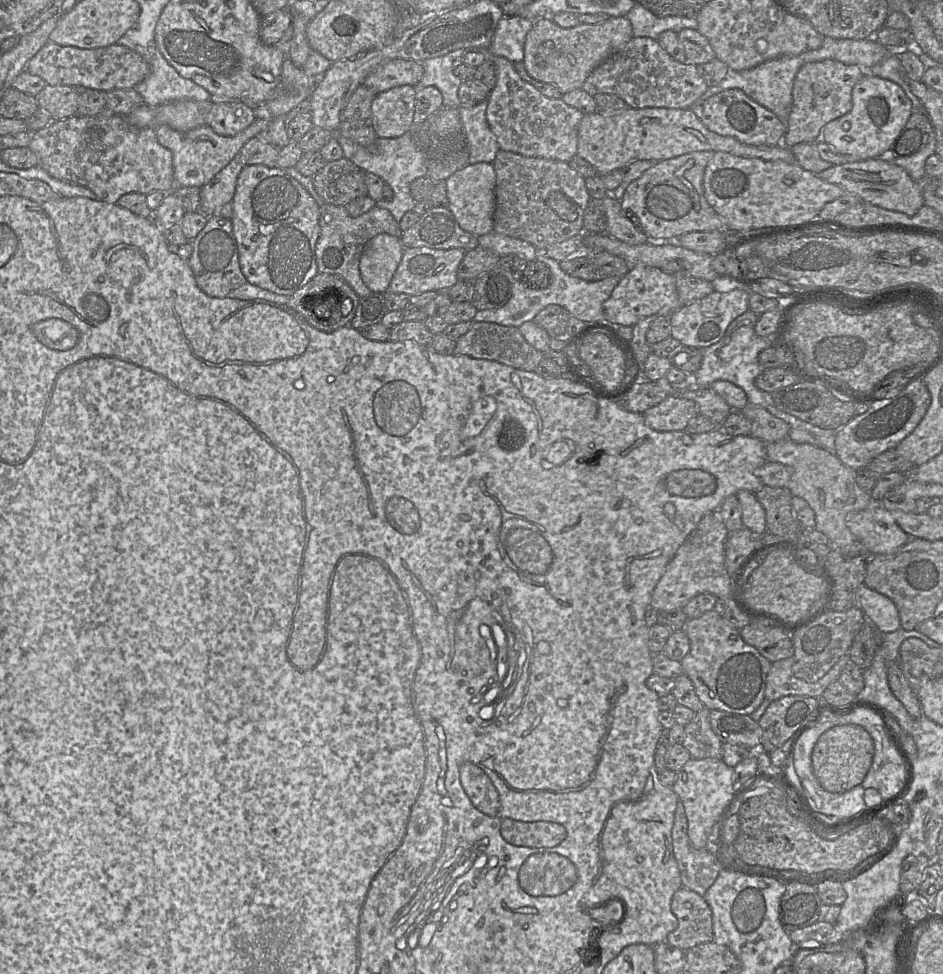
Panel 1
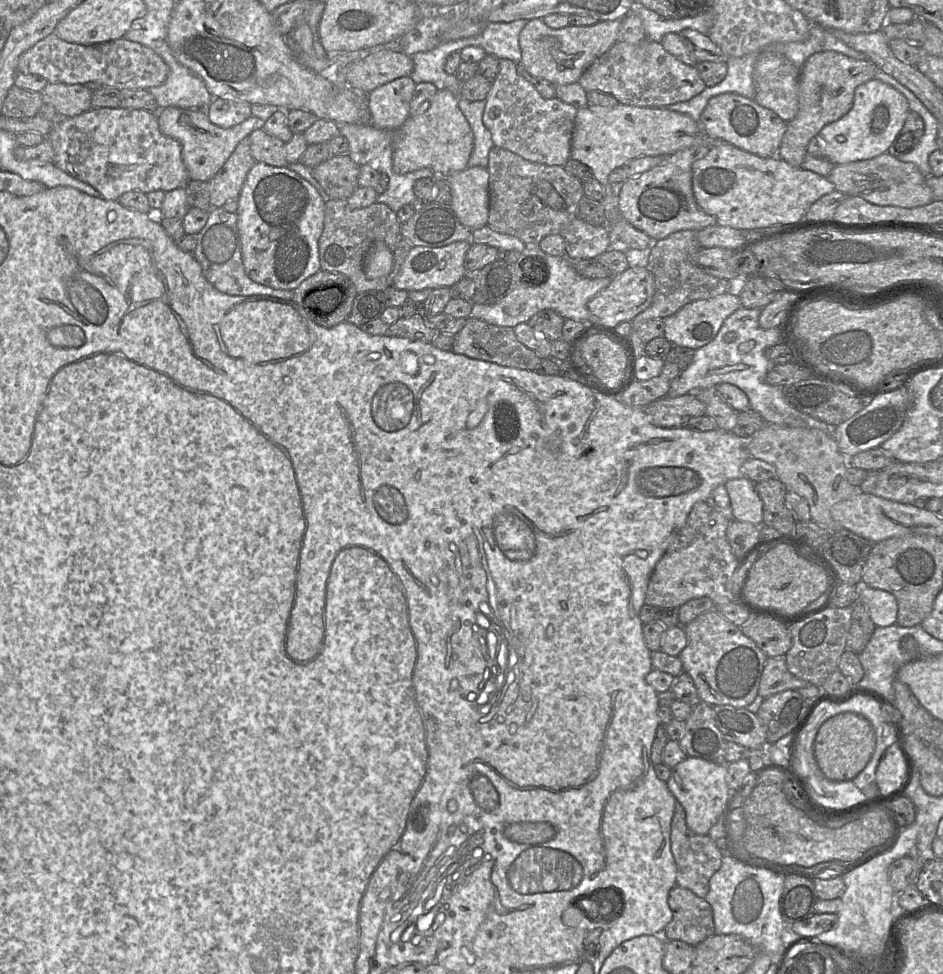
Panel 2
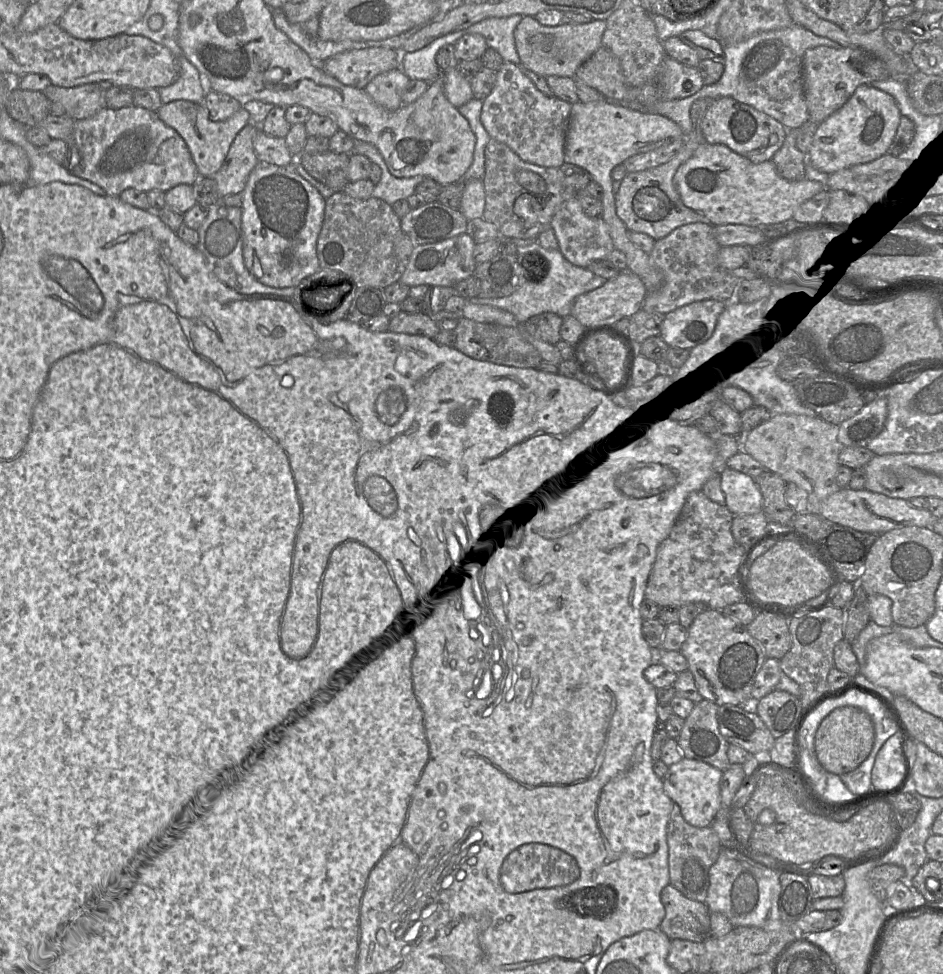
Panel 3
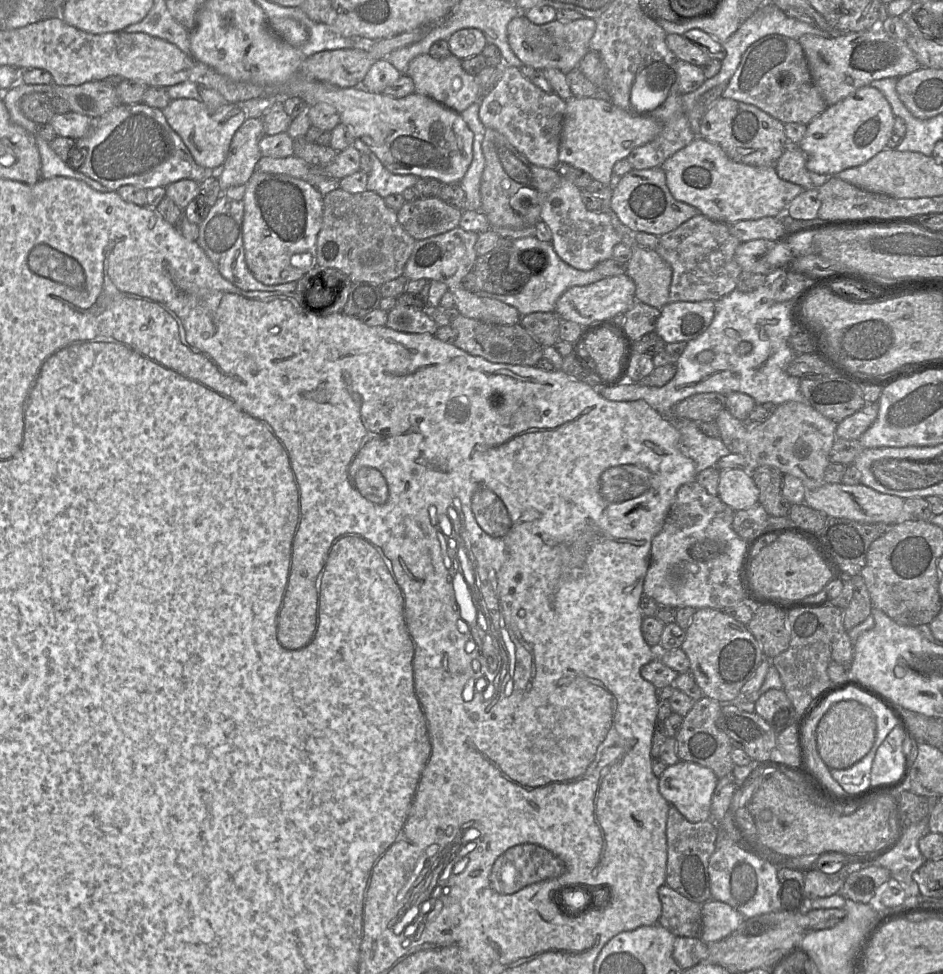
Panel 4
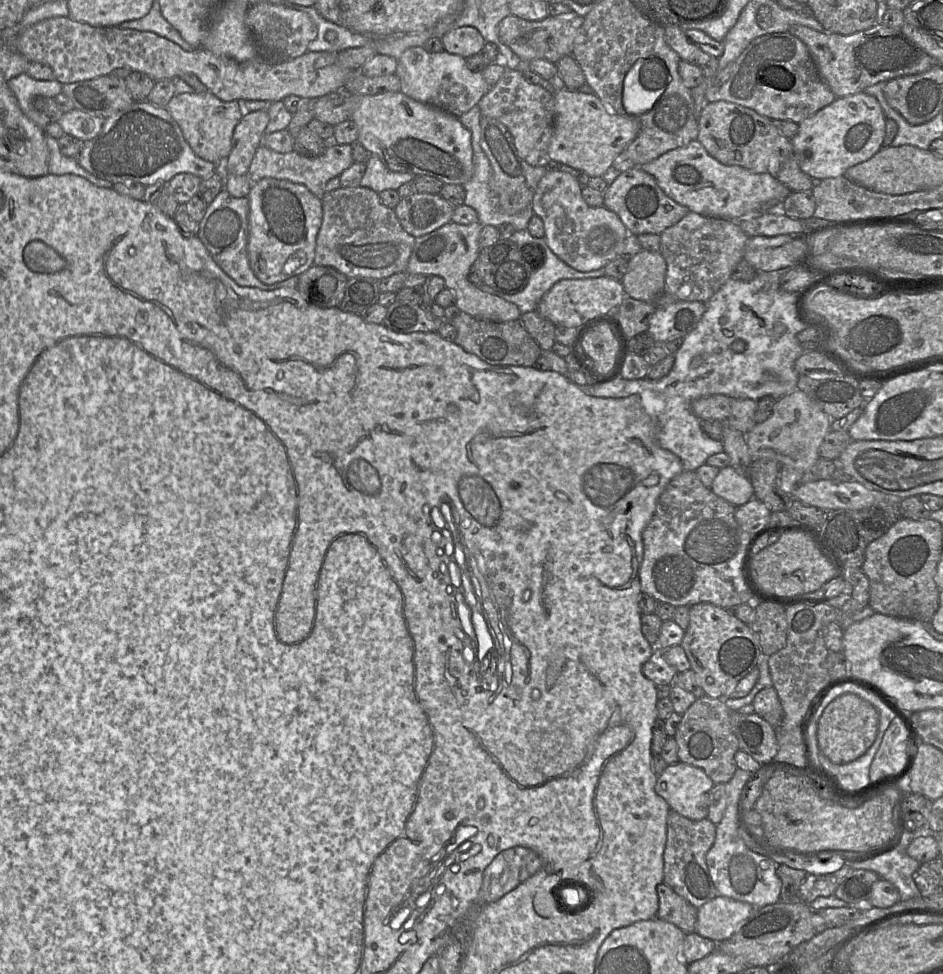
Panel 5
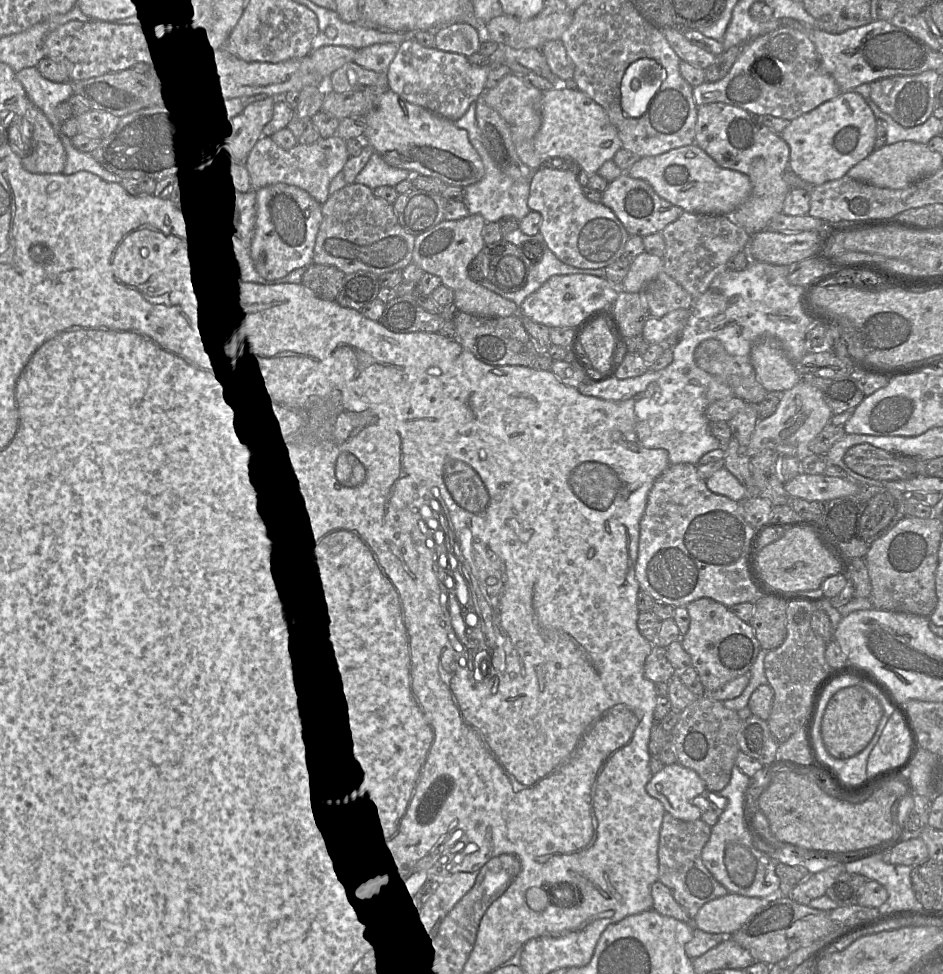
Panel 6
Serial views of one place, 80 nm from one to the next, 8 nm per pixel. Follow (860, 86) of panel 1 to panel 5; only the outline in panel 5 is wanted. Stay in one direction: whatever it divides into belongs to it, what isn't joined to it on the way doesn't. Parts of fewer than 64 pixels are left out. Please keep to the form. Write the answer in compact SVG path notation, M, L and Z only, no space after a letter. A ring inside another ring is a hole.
M860 92L838 97L799 123L798 133L791 139L793 156L812 179L843 176L848 168L870 159L883 147L885 127L886 116L874 96Z

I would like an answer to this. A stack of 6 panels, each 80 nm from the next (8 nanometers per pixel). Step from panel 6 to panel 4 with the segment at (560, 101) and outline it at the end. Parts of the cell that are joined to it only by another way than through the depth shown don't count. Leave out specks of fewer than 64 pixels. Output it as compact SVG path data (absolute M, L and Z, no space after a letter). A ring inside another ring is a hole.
M578 98L566 101L564 125L559 146L559 162L567 163L588 173L592 179L610 186L613 166L637 147L654 140L661 131L661 124L650 115L631 115L615 106L610 100Z

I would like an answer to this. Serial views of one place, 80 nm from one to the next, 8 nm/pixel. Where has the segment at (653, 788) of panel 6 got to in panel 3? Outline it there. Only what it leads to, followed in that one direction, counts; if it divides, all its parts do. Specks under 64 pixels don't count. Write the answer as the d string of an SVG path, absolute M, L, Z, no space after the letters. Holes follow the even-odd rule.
M683 758L669 766L663 778L663 789L667 796L681 809L684 820L698 828L711 826L722 807L720 781L723 772L705 762Z

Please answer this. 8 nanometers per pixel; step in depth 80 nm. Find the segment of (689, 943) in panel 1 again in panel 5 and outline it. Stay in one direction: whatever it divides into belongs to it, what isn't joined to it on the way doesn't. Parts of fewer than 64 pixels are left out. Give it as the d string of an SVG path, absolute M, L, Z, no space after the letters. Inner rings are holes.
M660 883L656 890L659 900L657 918L674 924L685 934L695 932L698 909L665 883Z

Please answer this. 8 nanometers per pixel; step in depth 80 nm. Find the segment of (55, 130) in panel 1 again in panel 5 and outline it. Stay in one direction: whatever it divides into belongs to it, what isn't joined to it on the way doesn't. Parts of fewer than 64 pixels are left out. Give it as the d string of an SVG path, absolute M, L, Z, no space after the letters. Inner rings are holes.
M147 100L134 102L106 117L100 133L93 139L84 141L83 149L77 158L83 169L112 184L136 181L150 186L158 181L167 183L179 173L191 173L205 179L217 169L215 163L204 160L194 153L185 140L181 128L165 107L156 106Z

